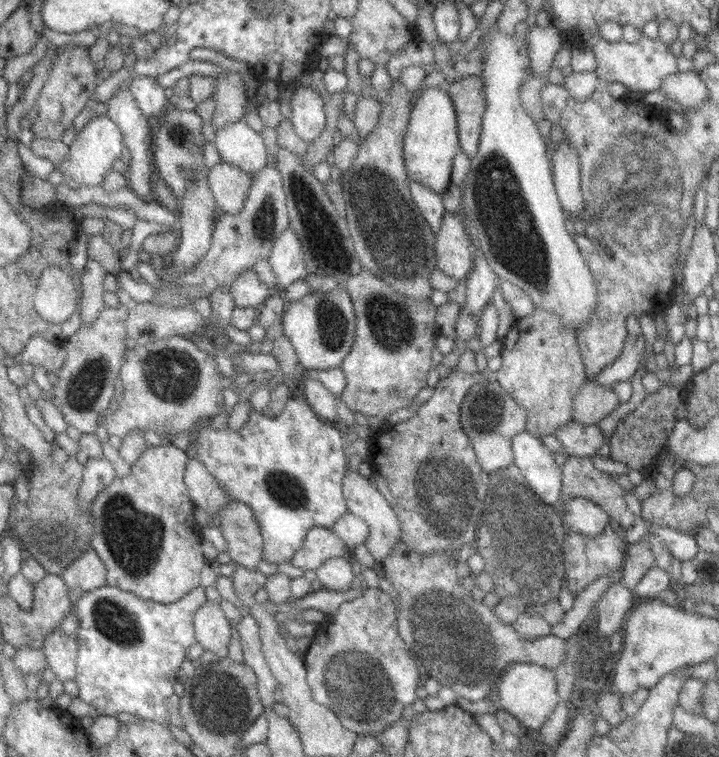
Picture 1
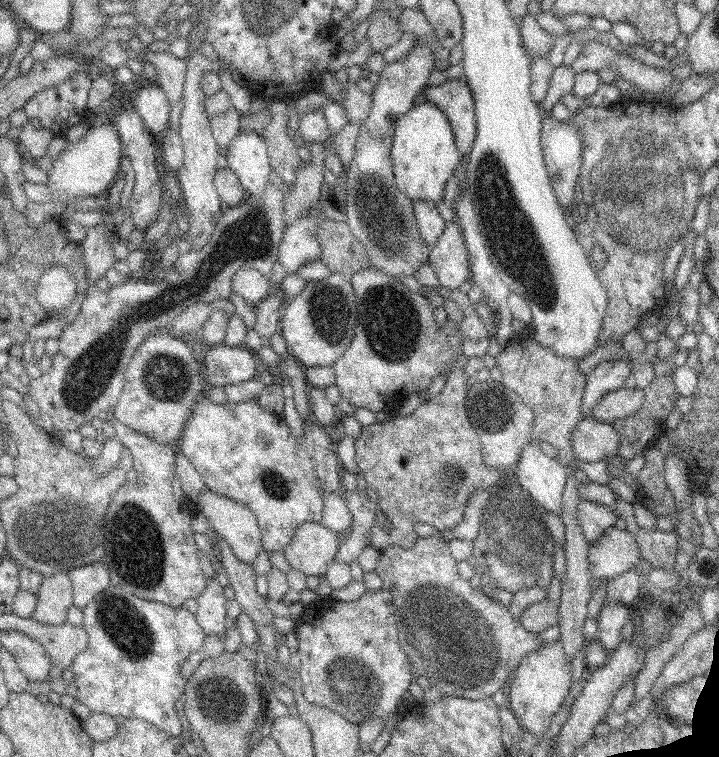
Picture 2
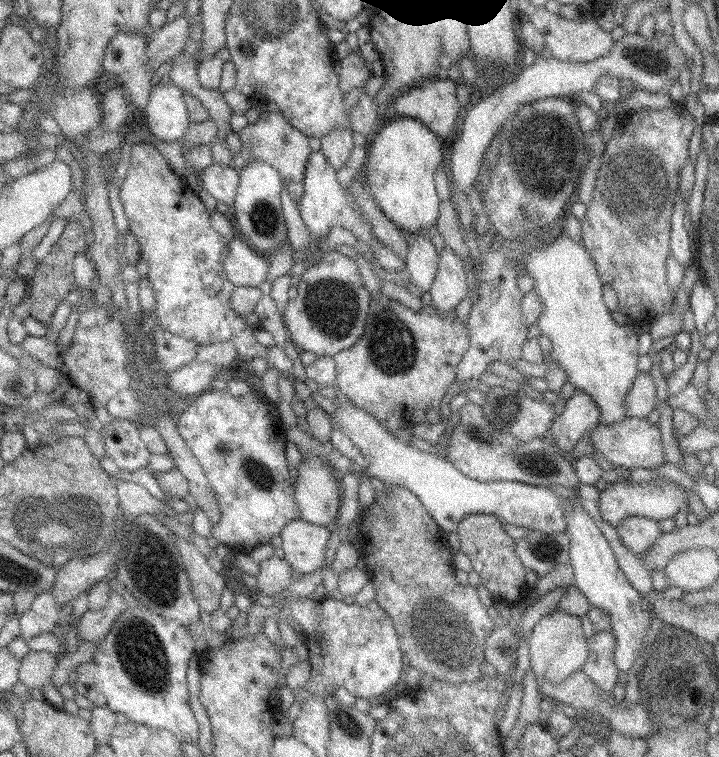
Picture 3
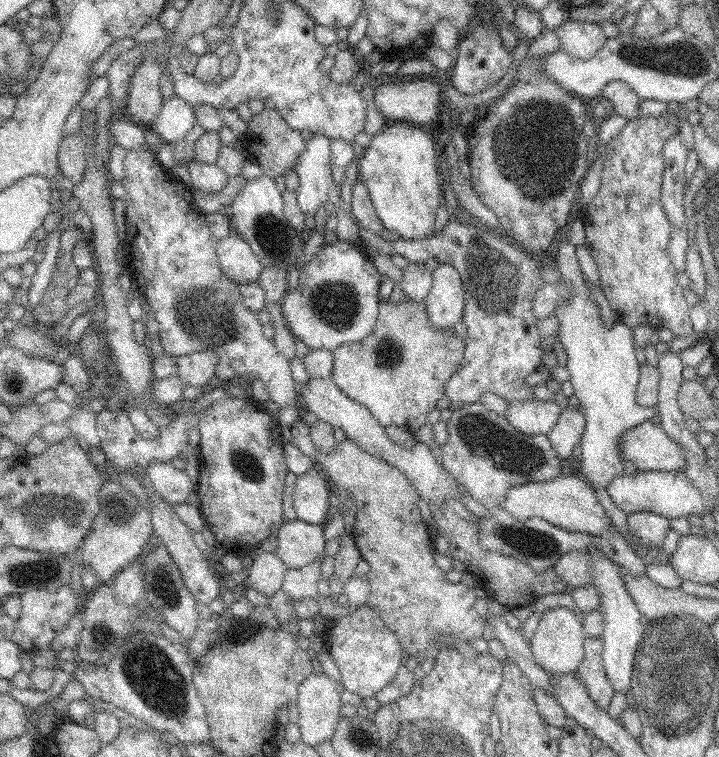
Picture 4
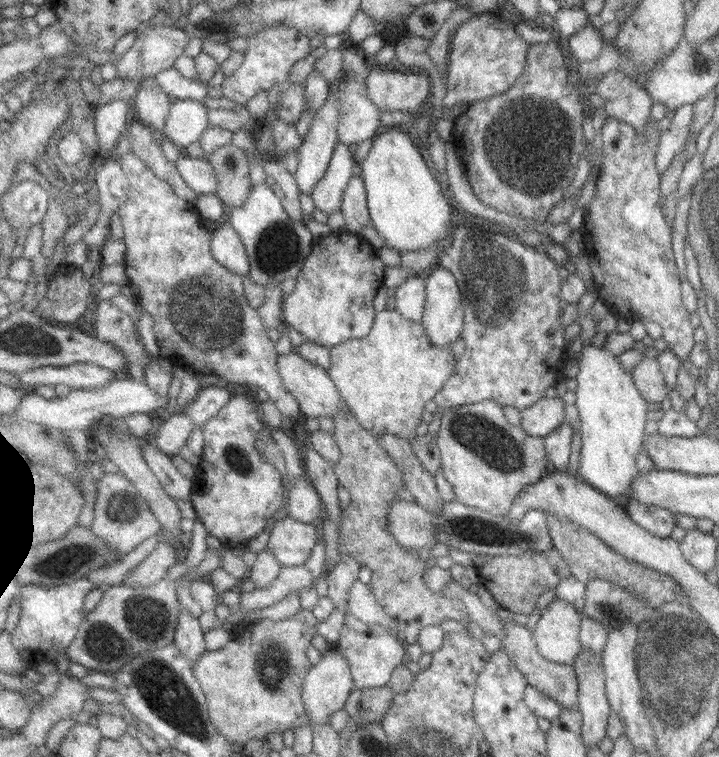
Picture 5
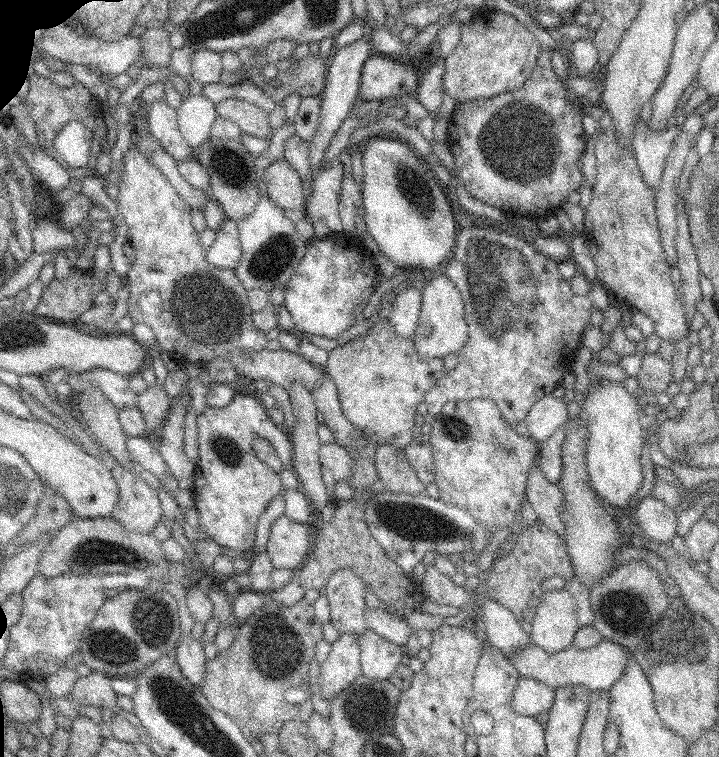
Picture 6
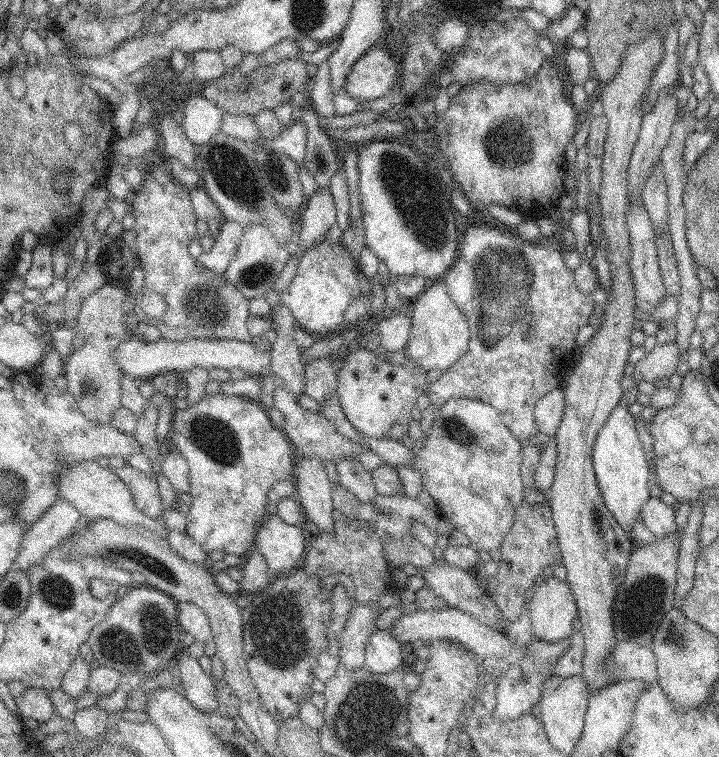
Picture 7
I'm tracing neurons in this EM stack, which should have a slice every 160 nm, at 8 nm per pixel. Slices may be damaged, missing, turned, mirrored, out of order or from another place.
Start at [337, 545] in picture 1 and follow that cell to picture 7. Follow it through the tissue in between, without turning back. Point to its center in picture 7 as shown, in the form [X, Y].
[282, 543]

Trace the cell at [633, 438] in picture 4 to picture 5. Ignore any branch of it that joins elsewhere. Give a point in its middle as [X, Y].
[704, 456]

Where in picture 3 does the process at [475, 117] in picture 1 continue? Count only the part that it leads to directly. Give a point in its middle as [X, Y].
[436, 105]

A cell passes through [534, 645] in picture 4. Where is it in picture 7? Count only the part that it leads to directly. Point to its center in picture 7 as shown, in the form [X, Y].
[551, 607]

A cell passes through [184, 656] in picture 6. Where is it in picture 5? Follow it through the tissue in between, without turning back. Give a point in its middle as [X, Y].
[191, 639]

